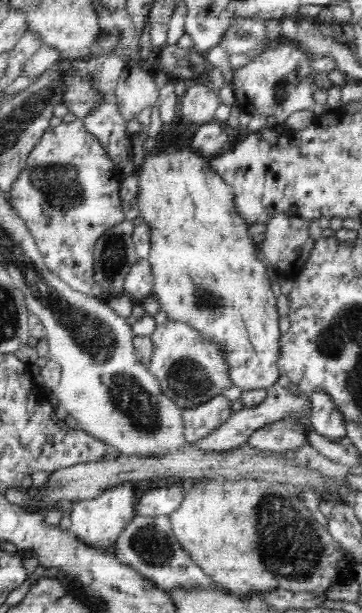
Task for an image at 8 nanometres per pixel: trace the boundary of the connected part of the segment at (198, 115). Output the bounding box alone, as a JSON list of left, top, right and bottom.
[179,81,220,125]

